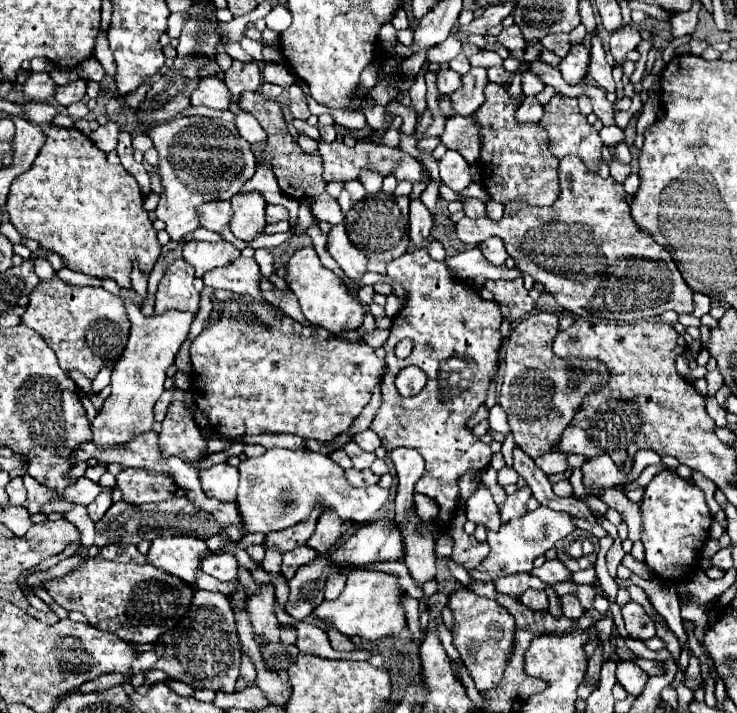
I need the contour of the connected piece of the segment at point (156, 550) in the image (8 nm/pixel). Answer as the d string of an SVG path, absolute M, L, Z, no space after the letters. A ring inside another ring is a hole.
M158 536L152 540L148 562L172 576L184 580L190 588L196 588L196 570L200 558L208 552L204 540L194 536Z

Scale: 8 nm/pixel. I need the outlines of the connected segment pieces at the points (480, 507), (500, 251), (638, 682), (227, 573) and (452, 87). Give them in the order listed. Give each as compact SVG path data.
M478 486L478 490L472 494L472 498L466 502L466 516L474 524L482 524L488 530L500 528L500 516L498 516L498 506L492 498L492 494L484 488Z
M488 238L488 240L484 240L480 244L480 250L482 250L484 258L488 262L492 262L494 266L502 266L506 262L506 258L508 258L506 248L504 248L504 244L502 244L500 238Z
M620 661L617 665L616 679L622 688L632 694L632 696L640 696L646 682L648 682L648 674L632 661Z
M218 552L218 554L212 554L212 556L202 560L202 570L206 574L218 578L220 582L230 582L230 580L236 580L238 562L236 562L236 558L232 554Z
M438 70L436 72L436 86L440 94L450 94L460 88L460 74L454 70Z

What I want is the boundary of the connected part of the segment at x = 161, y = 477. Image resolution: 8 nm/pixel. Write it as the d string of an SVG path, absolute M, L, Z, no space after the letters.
M126 468L116 476L116 486L122 490L128 504L162 502L176 494L178 484L168 472L154 474L146 468Z

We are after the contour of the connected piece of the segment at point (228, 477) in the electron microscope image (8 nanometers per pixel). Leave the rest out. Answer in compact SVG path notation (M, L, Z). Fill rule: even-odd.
M226 462L214 464L208 470L200 470L200 484L202 484L202 492L208 498L236 500L238 468L226 464Z

